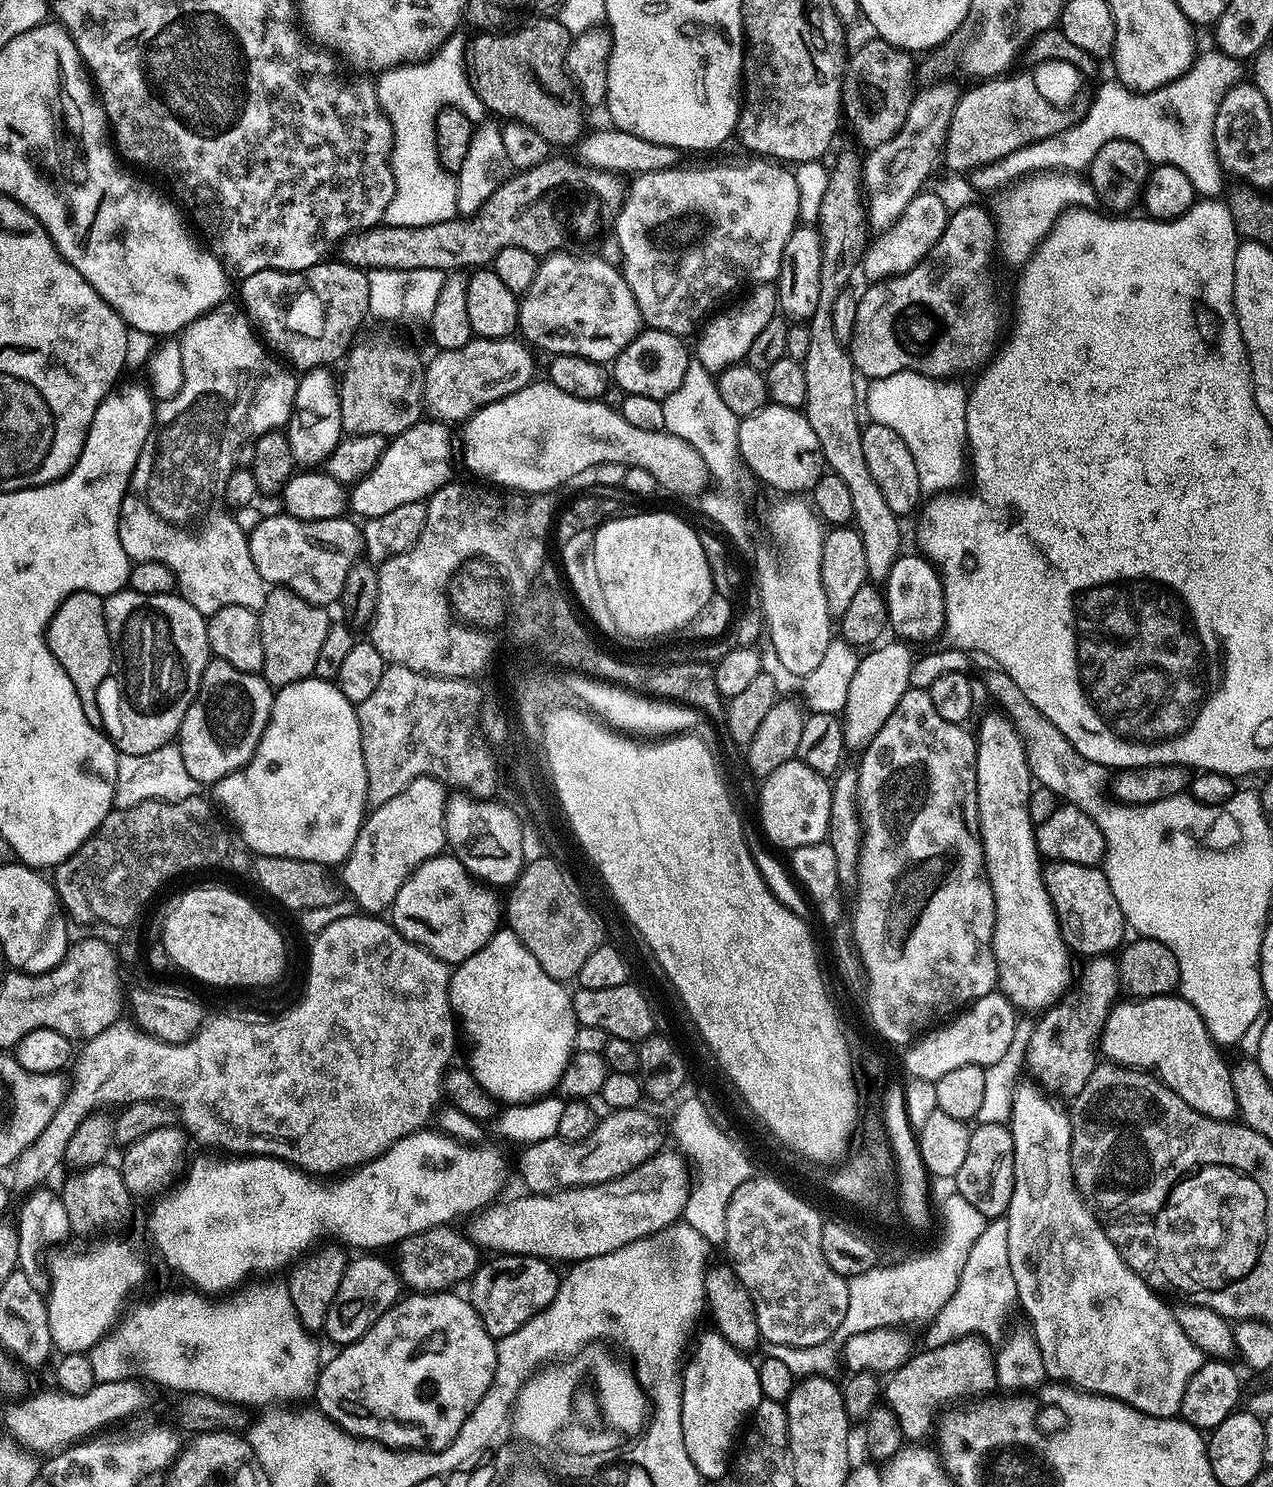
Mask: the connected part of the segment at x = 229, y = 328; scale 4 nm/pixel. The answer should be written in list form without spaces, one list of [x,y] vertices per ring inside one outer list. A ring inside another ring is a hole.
[[[213,310],[200,316],[179,337],[178,353],[180,368],[184,372],[184,384],[172,398],[156,404],[156,422],[152,435],[148,437],[138,458],[132,481],[128,484],[128,492],[120,507],[120,541],[129,561],[157,560],[170,566],[176,576],[179,595],[192,596],[196,604],[208,604],[208,617],[215,614],[212,608],[216,608],[216,604],[224,605],[224,600],[220,600],[220,596],[216,596],[216,600],[208,600],[204,592],[192,592],[192,588],[200,588],[204,580],[200,580],[200,576],[188,576],[188,568],[184,568],[184,564],[192,564],[192,560],[200,564],[204,556],[196,556],[196,544],[192,544],[193,540],[188,540],[188,535],[180,540],[180,544],[176,544],[180,532],[172,532],[172,528],[168,528],[168,516],[189,518],[192,512],[202,512],[200,508],[204,508],[204,504],[212,508],[208,496],[220,488],[220,480],[224,480],[224,476],[229,479],[232,476],[228,464],[236,467],[234,454],[237,453],[238,446],[267,432],[283,429],[291,420],[296,407],[298,383],[297,377],[292,377],[283,368],[285,365],[269,351],[253,321],[243,311],[224,311]]]

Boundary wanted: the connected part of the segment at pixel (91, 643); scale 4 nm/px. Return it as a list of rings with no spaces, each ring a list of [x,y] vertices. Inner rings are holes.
[[[88,591],[68,595],[56,608],[45,632],[52,656],[66,670],[78,693],[82,710],[90,726],[101,729],[104,724],[98,704],[98,692],[116,662],[114,645],[106,630],[103,597]]]

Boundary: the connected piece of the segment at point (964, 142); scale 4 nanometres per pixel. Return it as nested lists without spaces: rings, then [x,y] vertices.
[[[1031,74],[1012,75],[973,83],[973,88],[961,95],[944,143],[943,167],[967,174],[1068,128],[1070,117],[1044,97],[1047,95],[1035,85]]]

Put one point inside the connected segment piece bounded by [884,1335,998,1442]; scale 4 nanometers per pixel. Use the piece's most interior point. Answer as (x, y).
(967, 1367)

